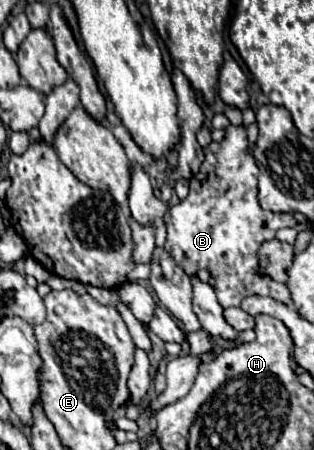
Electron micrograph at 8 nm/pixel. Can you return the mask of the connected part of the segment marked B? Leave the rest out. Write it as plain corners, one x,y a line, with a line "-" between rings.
229,124
223,142
211,142
205,148
203,172
199,172
197,178
201,188
189,192
185,200
179,200
163,216
167,224
165,250
189,276
195,276
199,268
207,268
215,278
215,294
223,308
239,306
241,300
251,294
271,296
287,306
293,304
285,284
259,276
257,250
275,236
275,230
297,226
297,220
293,214
275,214
259,206
257,176
255,158
249,154
247,128
243,124

